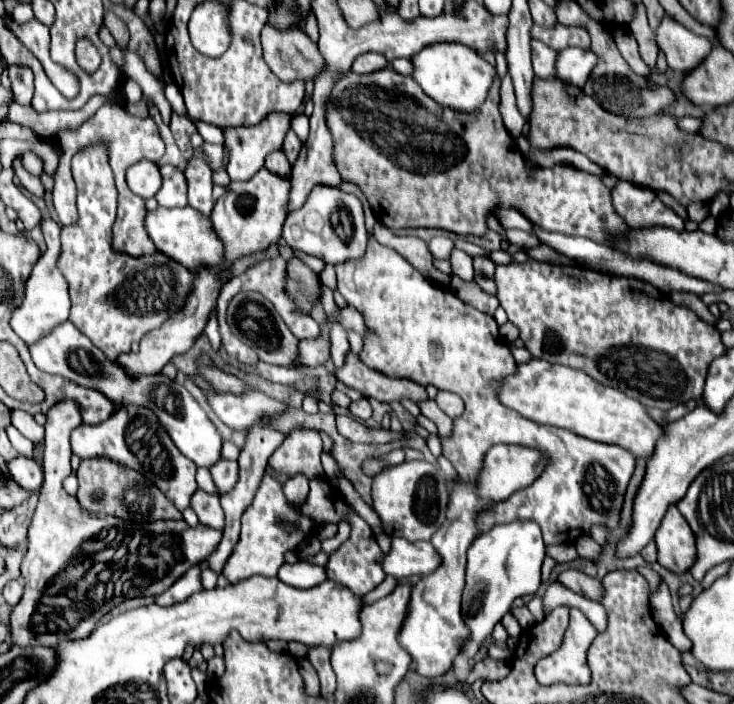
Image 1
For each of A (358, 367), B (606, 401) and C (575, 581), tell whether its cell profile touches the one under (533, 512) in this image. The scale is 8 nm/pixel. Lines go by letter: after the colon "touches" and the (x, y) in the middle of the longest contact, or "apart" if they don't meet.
A: touches (389, 375)
B: touches (553, 425)
C: apart

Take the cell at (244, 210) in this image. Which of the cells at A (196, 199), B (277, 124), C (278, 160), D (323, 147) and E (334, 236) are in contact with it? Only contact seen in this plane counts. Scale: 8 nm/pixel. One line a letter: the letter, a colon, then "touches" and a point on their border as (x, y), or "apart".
A: touches (212, 208)
B: touches (250, 178)
C: touches (275, 172)
D: touches (289, 193)
E: touches (283, 223)

